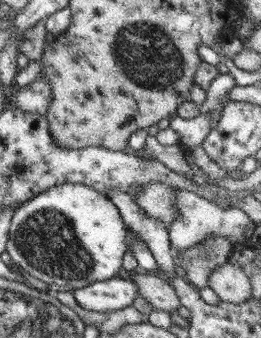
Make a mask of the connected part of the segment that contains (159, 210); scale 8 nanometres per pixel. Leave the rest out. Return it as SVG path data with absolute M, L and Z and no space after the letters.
M150 181L150 183L142 185L142 189L134 197L132 195L130 197L134 200L134 204L138 204L140 210L144 210L148 216L156 218L168 230L176 216L176 209L172 207L174 190L176 189L172 189L160 181Z

